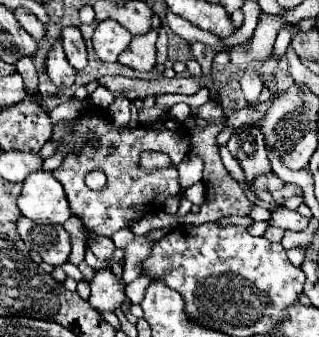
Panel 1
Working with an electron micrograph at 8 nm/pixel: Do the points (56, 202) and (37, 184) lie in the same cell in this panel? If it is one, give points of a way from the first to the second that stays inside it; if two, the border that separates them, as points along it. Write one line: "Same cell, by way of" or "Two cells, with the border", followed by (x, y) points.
Same cell, by way of (47, 194)

